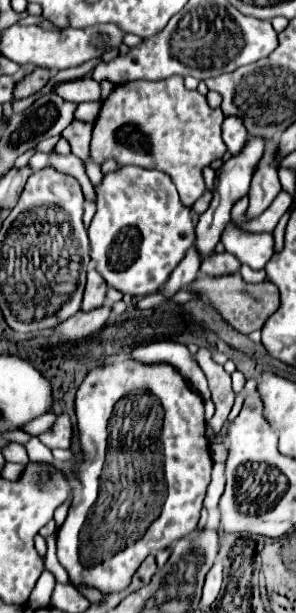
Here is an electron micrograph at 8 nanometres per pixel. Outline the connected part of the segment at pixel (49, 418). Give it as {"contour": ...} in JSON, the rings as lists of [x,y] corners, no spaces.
{"contour":[[[44,413],[44,415],[32,419],[30,423],[26,423],[22,429],[24,429],[26,433],[30,433],[30,435],[40,435],[40,433],[48,431],[48,429],[56,423],[56,417],[58,417],[58,415],[54,415],[54,413]]]}

